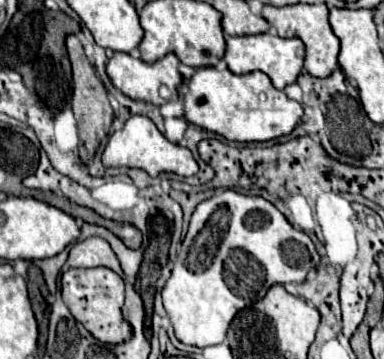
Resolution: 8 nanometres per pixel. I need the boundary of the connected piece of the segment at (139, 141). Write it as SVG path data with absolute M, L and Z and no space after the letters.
M131 116L121 130L115 130L109 136L107 148L103 152L105 166L127 166L127 168L141 168L149 176L157 176L159 172L175 172L179 176L193 176L197 172L197 162L193 160L191 152L171 140L167 140L153 120L147 116Z

